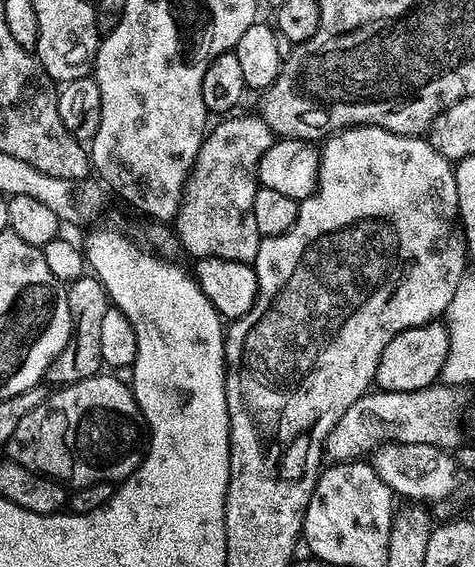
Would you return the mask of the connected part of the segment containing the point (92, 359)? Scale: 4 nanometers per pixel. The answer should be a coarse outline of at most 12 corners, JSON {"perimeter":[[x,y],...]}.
{"perimeter":[[89,273],[68,284],[73,332],[45,374],[78,383],[103,367],[109,294]]}

